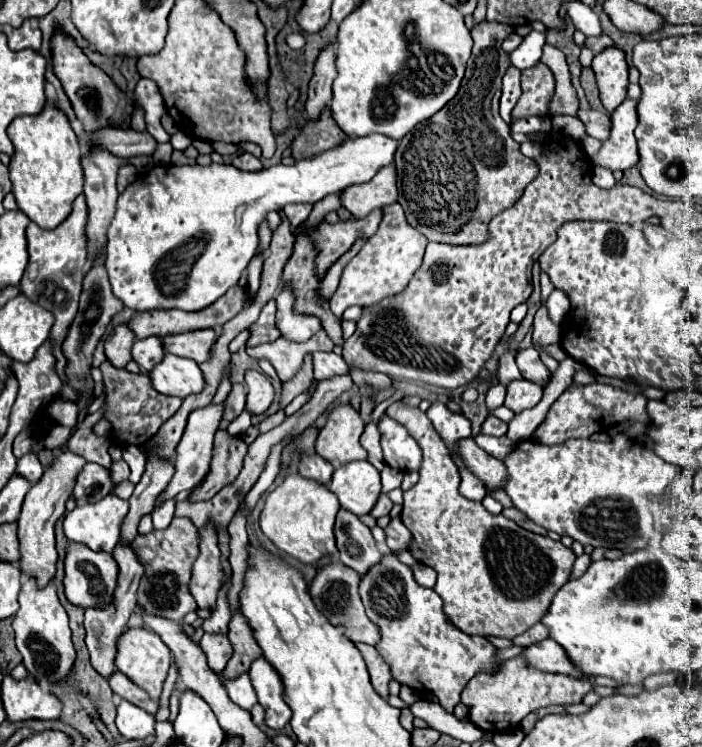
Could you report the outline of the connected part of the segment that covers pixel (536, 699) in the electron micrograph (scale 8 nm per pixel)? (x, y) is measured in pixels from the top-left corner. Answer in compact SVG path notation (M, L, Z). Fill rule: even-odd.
M521 657L503 661L495 673L477 673L461 693L461 701L469 707L469 719L483 731L517 729L521 719L539 707L581 703L583 695L591 691L589 675L567 677L563 673L545 673L529 667Z

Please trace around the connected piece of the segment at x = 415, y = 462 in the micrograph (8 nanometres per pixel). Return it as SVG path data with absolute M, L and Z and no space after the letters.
M386 414L379 420L378 428L387 465L401 471L419 471L423 451L419 449L419 443L415 443L411 433L406 433L405 427Z

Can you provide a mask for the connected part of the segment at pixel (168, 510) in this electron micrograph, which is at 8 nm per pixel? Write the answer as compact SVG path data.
M159 501L153 509L153 525L155 529L167 529L171 519L173 519L173 509L175 509L175 501Z

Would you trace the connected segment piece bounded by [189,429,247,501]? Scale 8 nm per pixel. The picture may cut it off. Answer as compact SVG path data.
M225 429L215 433L215 457L211 469L205 475L203 483L195 487L189 495L189 501L207 501L223 485L233 483L243 467L243 457L247 453L247 443L241 437L229 437Z

